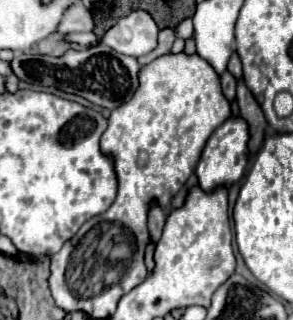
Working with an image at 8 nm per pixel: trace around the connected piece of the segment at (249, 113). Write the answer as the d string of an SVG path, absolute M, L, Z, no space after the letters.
M243 78L237 80L237 104L239 104L241 116L249 122L249 128L251 128L249 150L251 150L251 154L255 154L259 150L261 142L263 142L263 134L267 130L267 120L265 120L265 114L263 114L261 106L253 98L253 94L247 90Z

